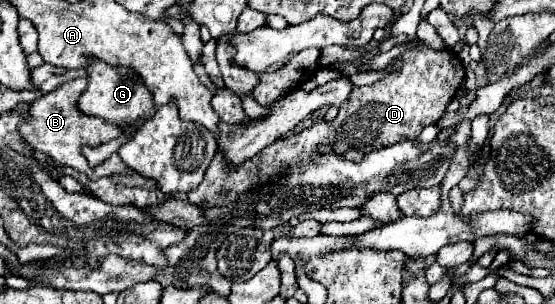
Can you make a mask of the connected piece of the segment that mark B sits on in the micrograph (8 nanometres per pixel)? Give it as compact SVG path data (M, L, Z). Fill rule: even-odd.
M77 78L67 84L61 84L53 92L31 102L29 104L29 120L25 120L19 126L23 140L41 152L47 152L57 164L71 166L79 172L85 172L93 180L97 180L99 176L115 174L115 172L131 172L131 170L123 168L119 154L111 156L111 160L107 160L107 164L99 164L99 168L95 168L95 172L91 172L91 168L87 168L87 160L83 160L79 148L83 148L83 144L103 144L103 140L111 140L115 136L119 136L119 126L99 120L95 116L87 116L87 114L79 112L79 108L75 108L75 100L79 100L79 92L85 86L87 86L87 78Z

